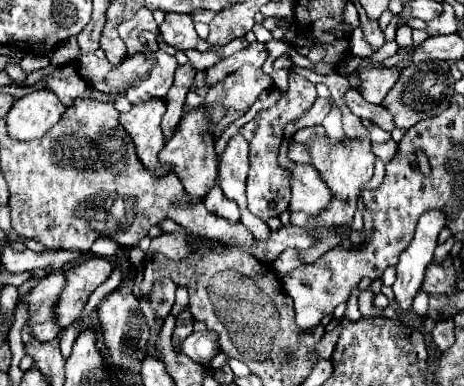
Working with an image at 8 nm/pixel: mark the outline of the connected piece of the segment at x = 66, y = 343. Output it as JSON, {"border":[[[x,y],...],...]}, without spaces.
{"border":[[[71,325],[71,327],[65,329],[65,333],[63,333],[63,337],[61,337],[61,355],[63,355],[63,359],[69,357],[71,347],[73,347],[73,343],[75,343],[79,331],[81,331],[79,325]]]}

